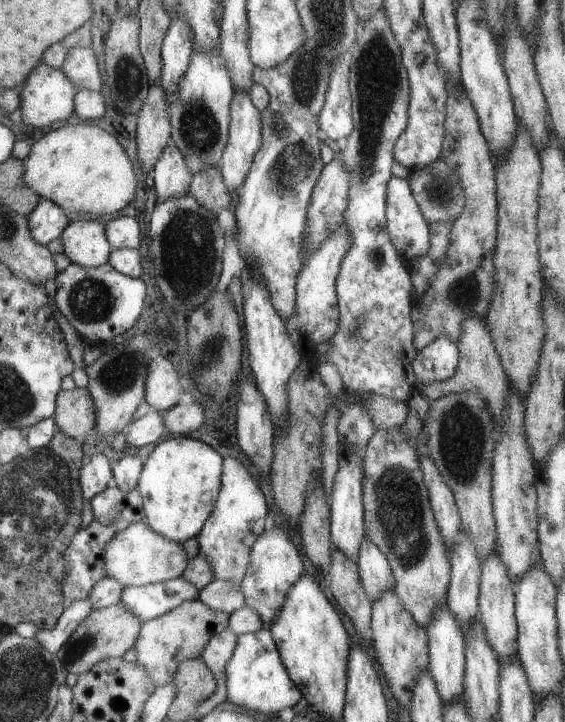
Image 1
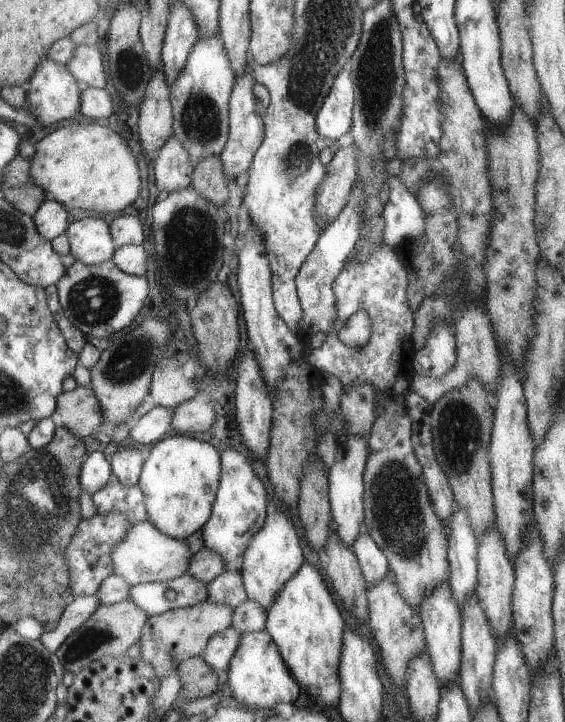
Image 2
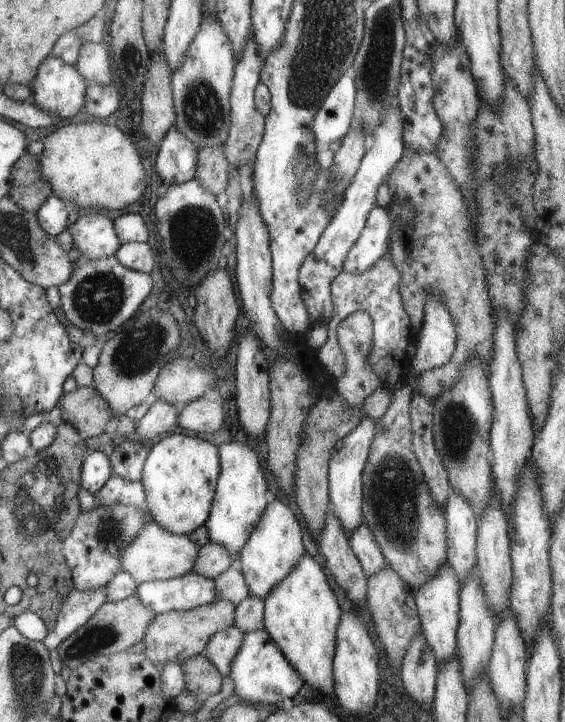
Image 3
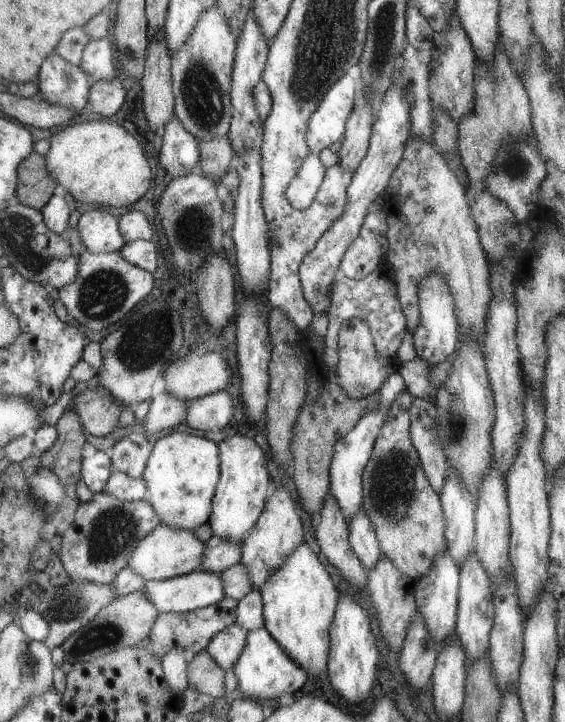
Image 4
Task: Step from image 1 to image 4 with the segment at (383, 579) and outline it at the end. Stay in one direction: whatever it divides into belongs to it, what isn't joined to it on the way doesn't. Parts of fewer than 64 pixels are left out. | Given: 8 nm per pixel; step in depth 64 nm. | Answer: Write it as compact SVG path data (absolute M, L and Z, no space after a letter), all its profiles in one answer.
M359 508L359 512L351 518L349 524L351 524L351 548L359 556L359 560L363 560L363 566L369 572L381 560L383 554L377 542L375 528L363 508Z

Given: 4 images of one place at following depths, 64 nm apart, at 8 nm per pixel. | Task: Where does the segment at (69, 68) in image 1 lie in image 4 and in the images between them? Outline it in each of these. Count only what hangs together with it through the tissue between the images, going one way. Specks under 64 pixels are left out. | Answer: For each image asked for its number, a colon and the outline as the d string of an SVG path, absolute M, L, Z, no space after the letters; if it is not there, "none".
2: M77 46L71 60L65 66L71 70L71 76L75 76L77 82L99 90L109 88L105 52L97 46Z
3: M107 42L101 44L83 44L79 50L79 56L75 60L77 72L93 86L109 86L115 82L113 68L111 68L111 52L107 48Z
4: M111 36L101 40L89 40L83 48L79 68L83 68L83 72L91 76L91 82L113 80L115 76L119 76L117 50Z

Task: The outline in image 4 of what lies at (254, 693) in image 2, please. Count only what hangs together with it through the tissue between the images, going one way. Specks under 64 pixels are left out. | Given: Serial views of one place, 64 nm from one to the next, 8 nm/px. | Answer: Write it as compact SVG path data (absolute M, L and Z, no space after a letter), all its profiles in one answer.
M265 628L247 632L245 646L233 664L233 674L235 674L239 690L245 694L245 698L269 700L269 702L279 700L279 696L283 696L283 694L293 696L307 680L307 672L301 666L297 666L297 662L291 660L289 652Z

